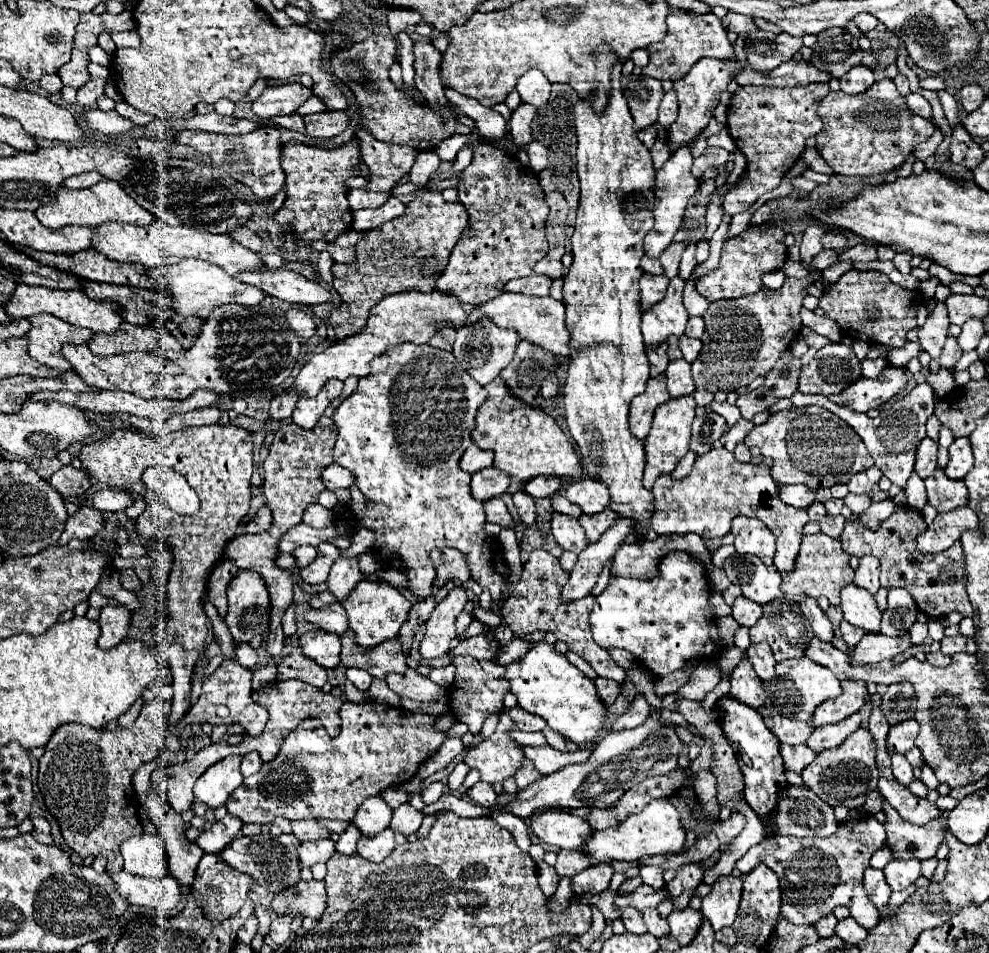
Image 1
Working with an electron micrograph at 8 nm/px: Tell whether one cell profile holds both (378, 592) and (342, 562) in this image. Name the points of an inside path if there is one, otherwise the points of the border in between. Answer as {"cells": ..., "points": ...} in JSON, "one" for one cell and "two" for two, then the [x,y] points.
{"cells":"two","points":[[342,604],[342,602],[350,595],[350,592],[353,592],[357,588],[357,585],[361,583],[361,581],[372,581],[372,583],[384,582]]}

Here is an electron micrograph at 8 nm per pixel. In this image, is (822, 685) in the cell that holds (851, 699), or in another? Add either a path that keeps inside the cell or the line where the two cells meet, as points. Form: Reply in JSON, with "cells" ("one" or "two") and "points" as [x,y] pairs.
{"cells":"two","points":[[811,725],[813,715],[821,703],[829,699],[836,699],[842,695],[841,681]]}

